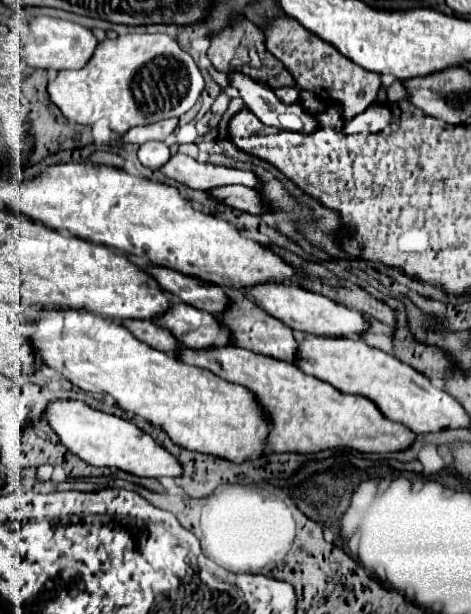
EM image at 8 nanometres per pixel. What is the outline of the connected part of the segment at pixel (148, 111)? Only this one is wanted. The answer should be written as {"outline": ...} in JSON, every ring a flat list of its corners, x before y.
{"outline":[[129,33,99,41,87,67,57,71,47,83,47,95,73,123,93,125,105,117,113,131,125,133,135,125,181,117,195,105,203,87,193,57,175,39,163,33]]}

